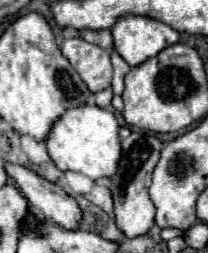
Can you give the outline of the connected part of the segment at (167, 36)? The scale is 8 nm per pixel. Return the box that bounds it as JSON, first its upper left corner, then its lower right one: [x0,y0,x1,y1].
[111,16,179,66]

